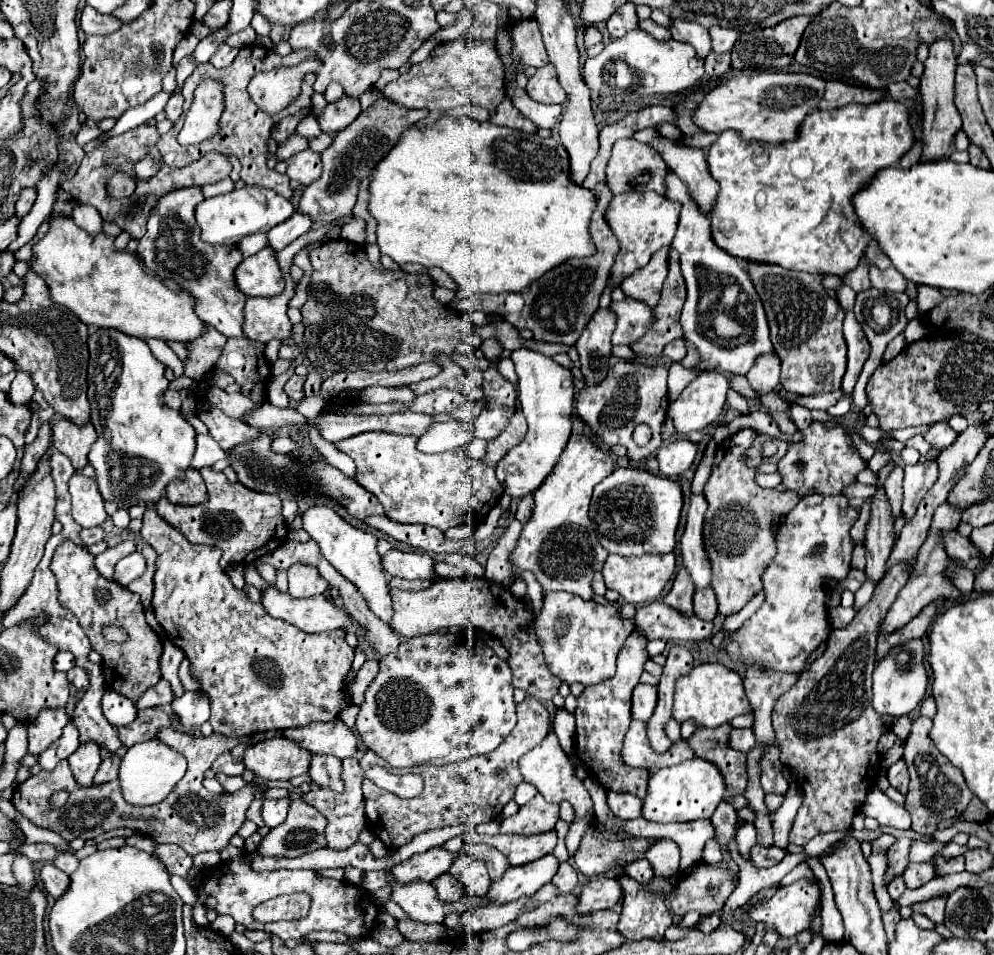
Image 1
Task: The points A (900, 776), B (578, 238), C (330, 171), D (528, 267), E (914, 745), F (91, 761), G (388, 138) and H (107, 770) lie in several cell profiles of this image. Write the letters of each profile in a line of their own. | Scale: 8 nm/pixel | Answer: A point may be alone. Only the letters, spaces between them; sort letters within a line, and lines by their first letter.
A
B D
C G
E
F
H

